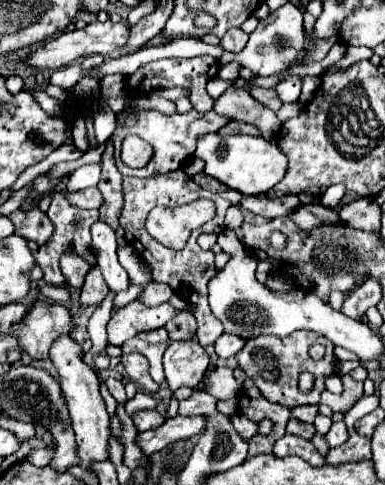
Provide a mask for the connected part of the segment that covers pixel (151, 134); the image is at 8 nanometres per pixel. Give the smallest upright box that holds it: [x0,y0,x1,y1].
[112,110,230,178]

